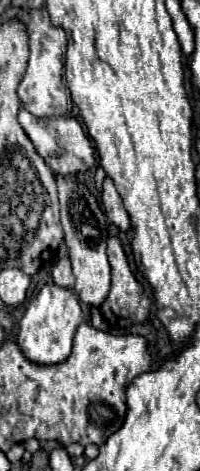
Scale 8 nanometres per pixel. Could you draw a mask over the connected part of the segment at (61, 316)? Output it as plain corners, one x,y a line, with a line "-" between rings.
45,284
43,290
29,302
25,316
17,328
17,344
23,354
37,364
59,364
71,354
71,344
77,326
83,322
83,312
79,298
69,288
59,288
57,284

